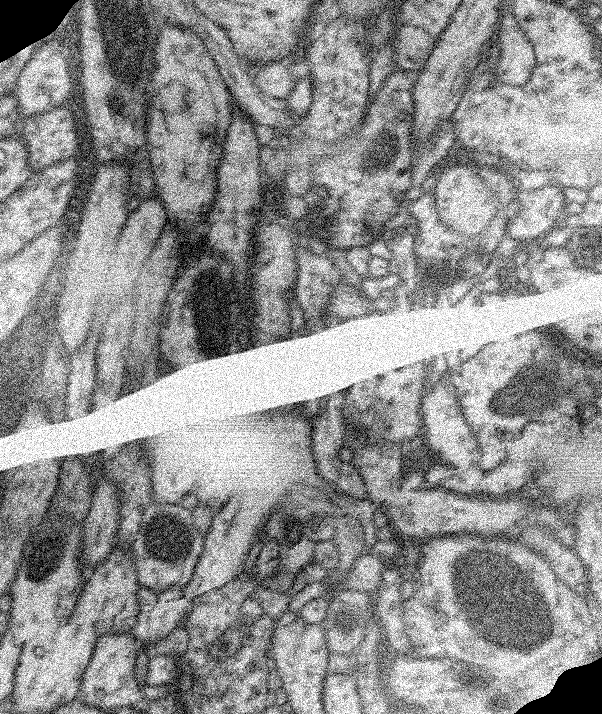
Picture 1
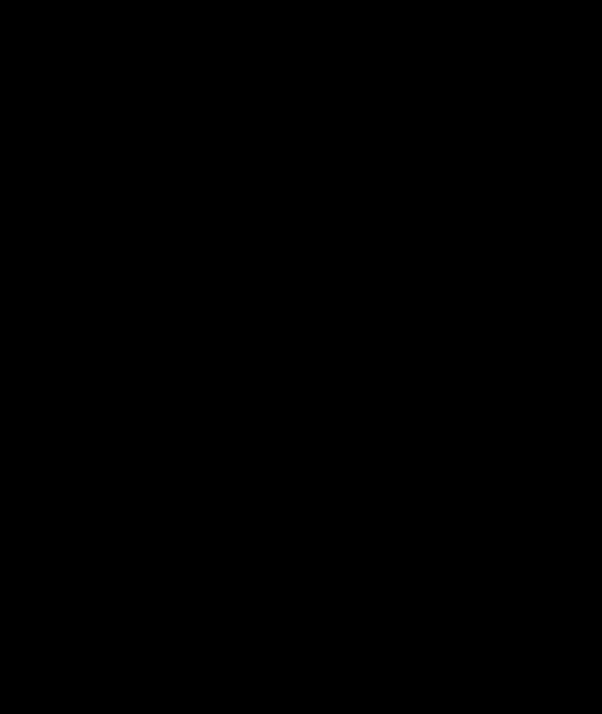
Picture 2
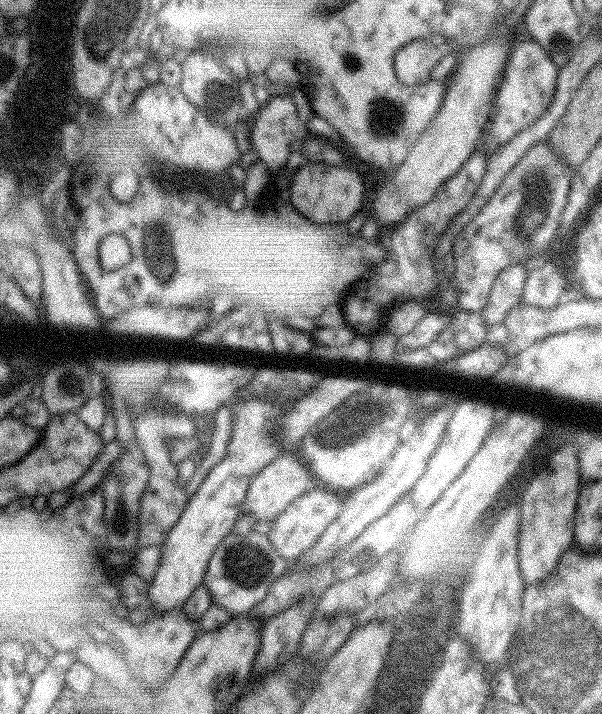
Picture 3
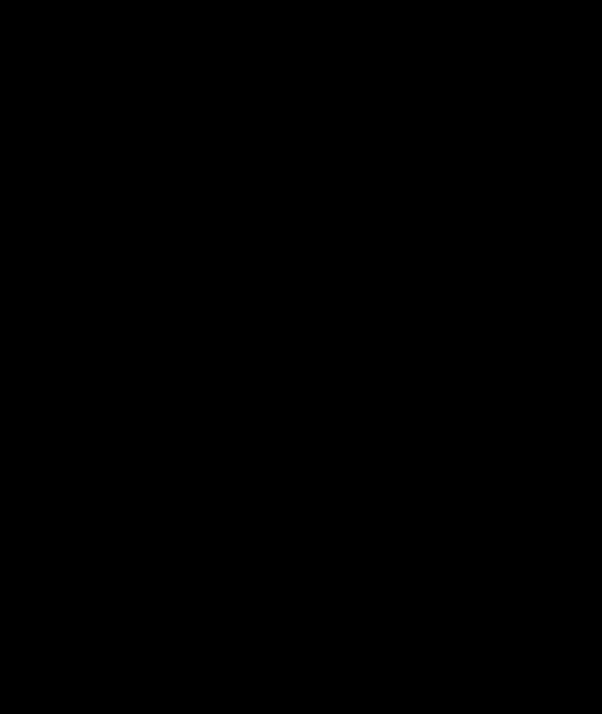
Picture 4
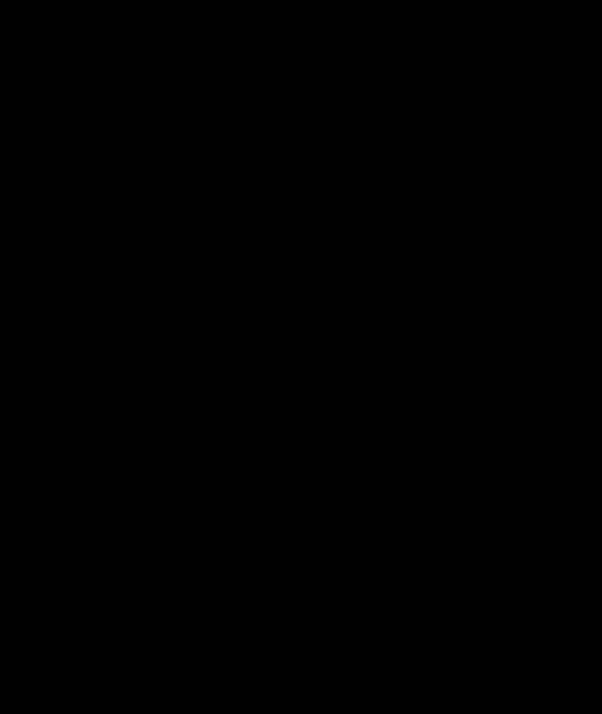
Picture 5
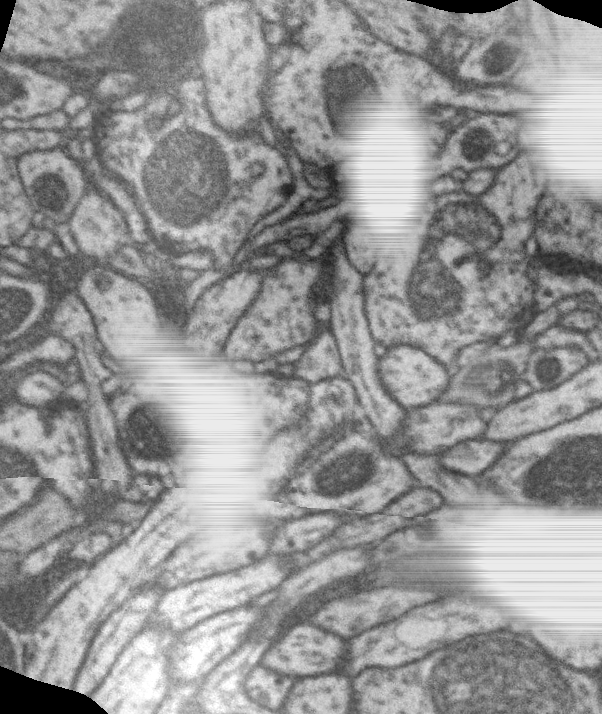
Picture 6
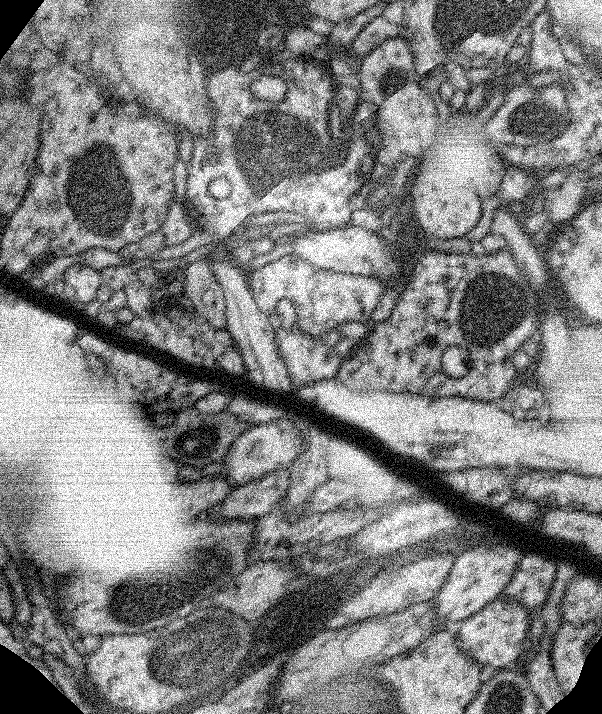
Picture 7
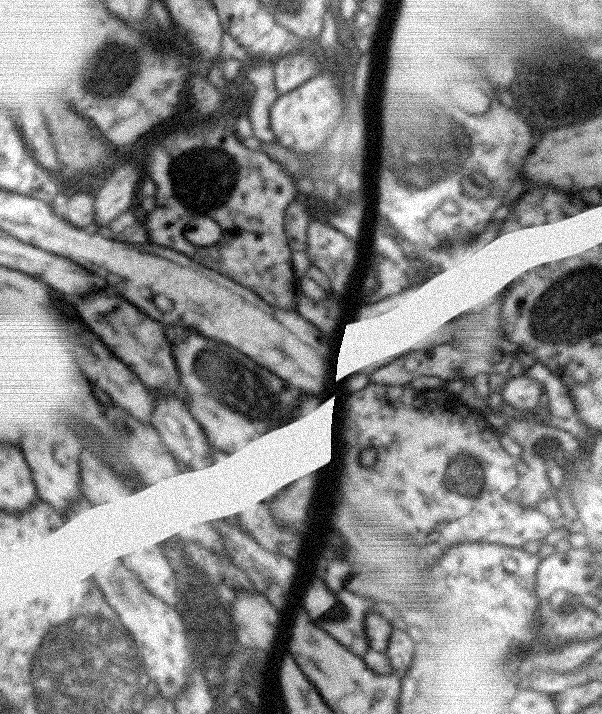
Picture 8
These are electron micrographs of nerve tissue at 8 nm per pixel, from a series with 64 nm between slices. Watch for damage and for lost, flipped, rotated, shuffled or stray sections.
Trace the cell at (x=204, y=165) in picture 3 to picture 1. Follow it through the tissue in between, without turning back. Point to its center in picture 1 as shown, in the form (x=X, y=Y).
(x=592, y=325)

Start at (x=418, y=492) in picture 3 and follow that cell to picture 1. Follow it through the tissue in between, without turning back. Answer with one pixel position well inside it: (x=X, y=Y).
(x=134, y=241)

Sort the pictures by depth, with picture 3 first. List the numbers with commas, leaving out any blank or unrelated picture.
3, 1, 8, 7, 6

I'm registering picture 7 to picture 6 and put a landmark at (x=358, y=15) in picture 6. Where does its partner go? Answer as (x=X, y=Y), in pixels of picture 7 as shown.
(x=45, y=129)

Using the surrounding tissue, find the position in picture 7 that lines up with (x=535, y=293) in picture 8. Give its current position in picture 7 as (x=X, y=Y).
(x=137, y=193)

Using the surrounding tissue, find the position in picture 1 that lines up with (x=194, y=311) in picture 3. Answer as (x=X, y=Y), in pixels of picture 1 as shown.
(x=445, y=407)

